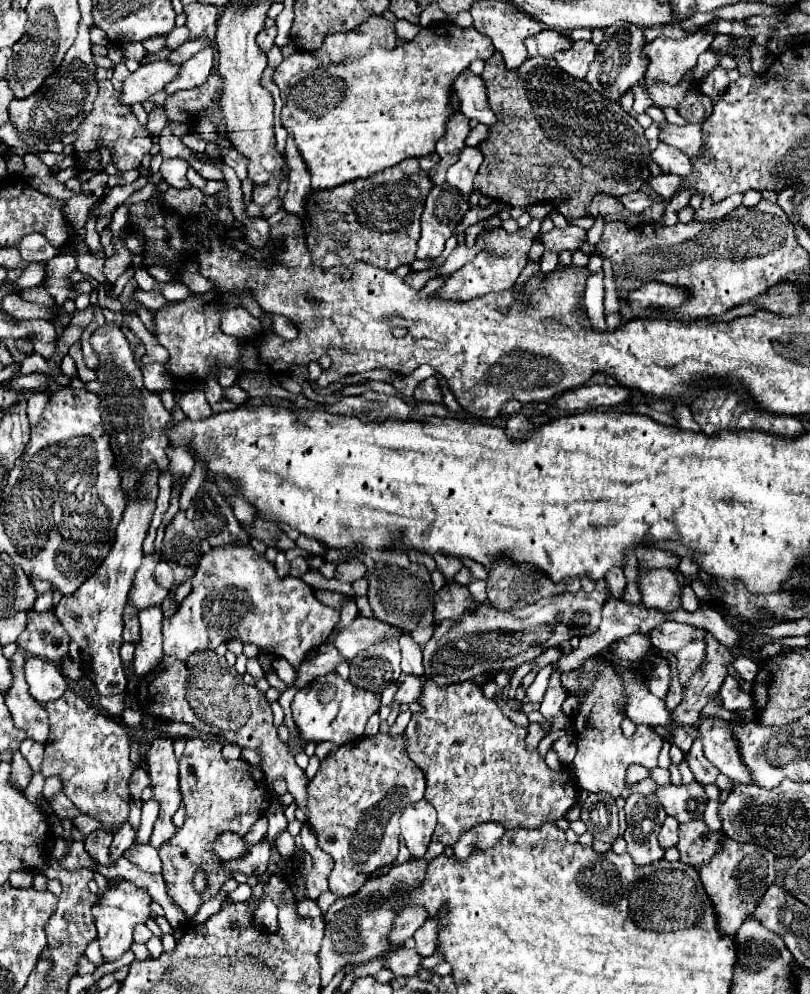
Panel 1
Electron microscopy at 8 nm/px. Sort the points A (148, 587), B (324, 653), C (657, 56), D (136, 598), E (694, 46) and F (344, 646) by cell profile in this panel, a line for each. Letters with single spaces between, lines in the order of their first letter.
A D
B
C E
F

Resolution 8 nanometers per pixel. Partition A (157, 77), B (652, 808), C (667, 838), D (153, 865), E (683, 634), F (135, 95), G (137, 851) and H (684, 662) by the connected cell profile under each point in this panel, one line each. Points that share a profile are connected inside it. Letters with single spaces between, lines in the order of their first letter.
A F
B
C
D G
E
H

